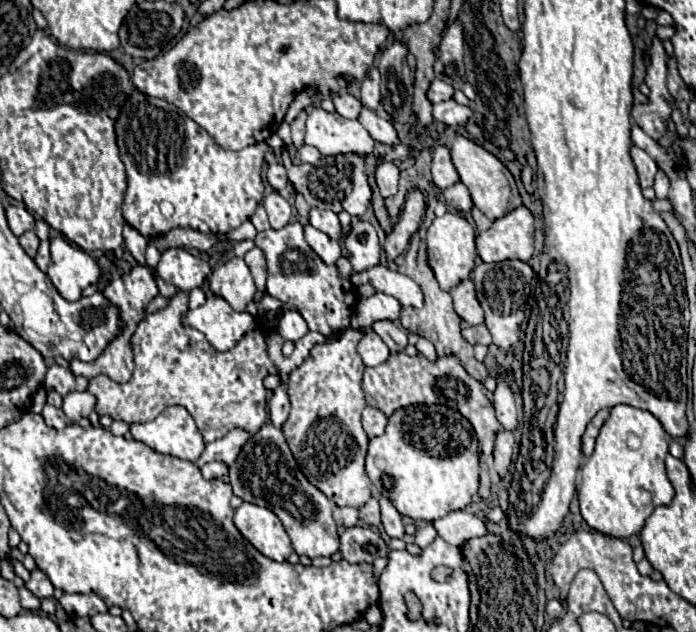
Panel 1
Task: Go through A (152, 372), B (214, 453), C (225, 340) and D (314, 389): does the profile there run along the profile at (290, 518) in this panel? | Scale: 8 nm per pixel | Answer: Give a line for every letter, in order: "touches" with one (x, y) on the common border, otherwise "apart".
A: touches (259, 427)
B: touches (239, 451)
C: apart
D: touches (302, 471)

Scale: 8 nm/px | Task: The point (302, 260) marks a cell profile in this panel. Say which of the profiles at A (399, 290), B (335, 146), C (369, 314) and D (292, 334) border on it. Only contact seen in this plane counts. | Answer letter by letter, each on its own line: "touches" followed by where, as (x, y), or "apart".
A: touches (351, 282)
B: apart
C: touches (353, 313)
D: touches (300, 315)

